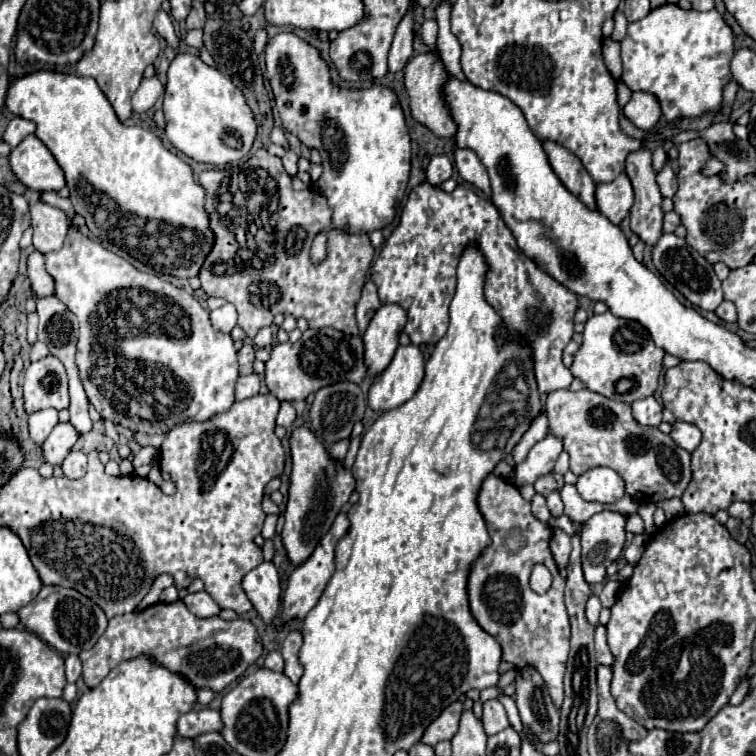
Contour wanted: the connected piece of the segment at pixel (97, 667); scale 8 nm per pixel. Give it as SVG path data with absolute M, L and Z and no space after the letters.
M182 601L156 603L140 613L124 613L110 619L108 629L96 645L80 653L82 677L88 687L96 687L116 665L142 653L152 655L170 671L184 675L198 689L210 687L218 693L262 655L262 643L256 627L246 619L200 619L192 615Z

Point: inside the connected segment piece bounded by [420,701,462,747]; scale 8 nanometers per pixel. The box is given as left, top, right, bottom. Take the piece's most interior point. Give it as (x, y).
(445, 725)

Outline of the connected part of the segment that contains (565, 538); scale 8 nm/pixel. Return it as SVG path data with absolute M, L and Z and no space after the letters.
M552 527L552 539L550 539L550 551L554 555L554 561L556 565L562 569L566 567L568 563L568 557L570 557L570 535L564 533L560 527Z

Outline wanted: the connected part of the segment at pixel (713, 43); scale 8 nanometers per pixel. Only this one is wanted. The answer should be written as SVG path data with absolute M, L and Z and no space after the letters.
M664 3L652 9L644 19L628 25L628 33L622 39L622 63L624 63L622 81L632 91L652 93L662 107L662 117L668 121L682 117L698 117L722 109L724 103L722 91L732 81L730 73L732 55L734 55L734 33L716 9L696 11Z

